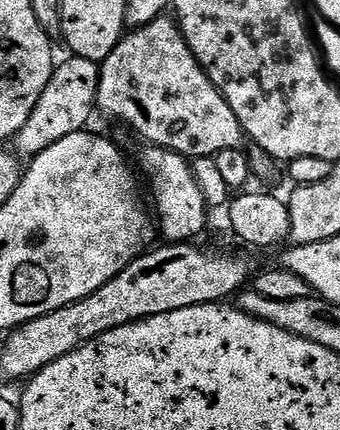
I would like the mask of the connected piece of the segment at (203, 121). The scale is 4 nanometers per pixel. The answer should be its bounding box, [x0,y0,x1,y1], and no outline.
[96,16,246,158]

